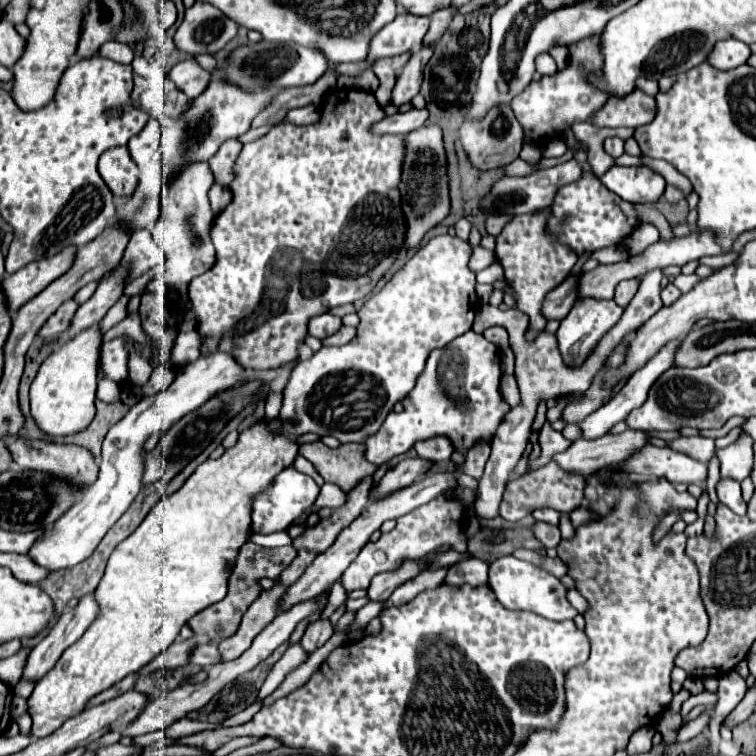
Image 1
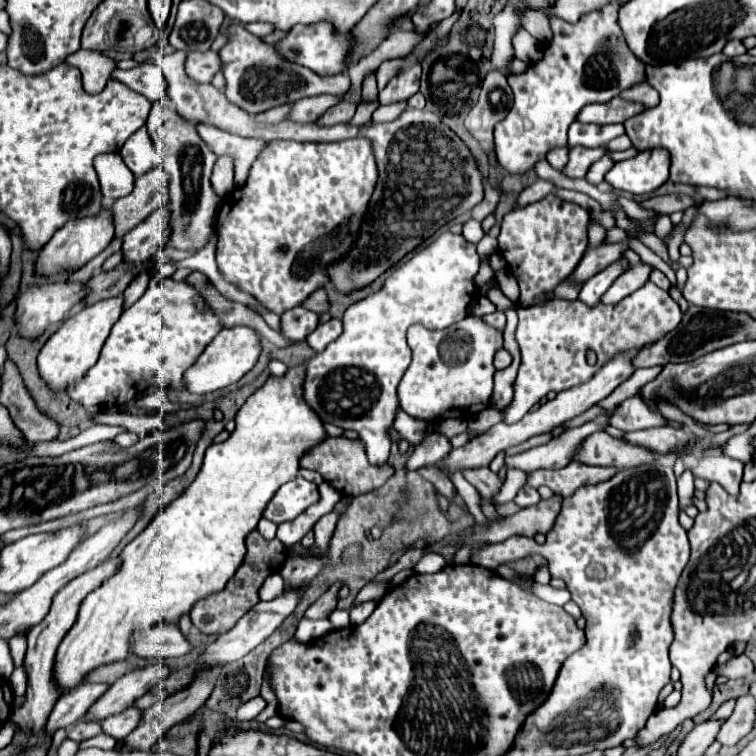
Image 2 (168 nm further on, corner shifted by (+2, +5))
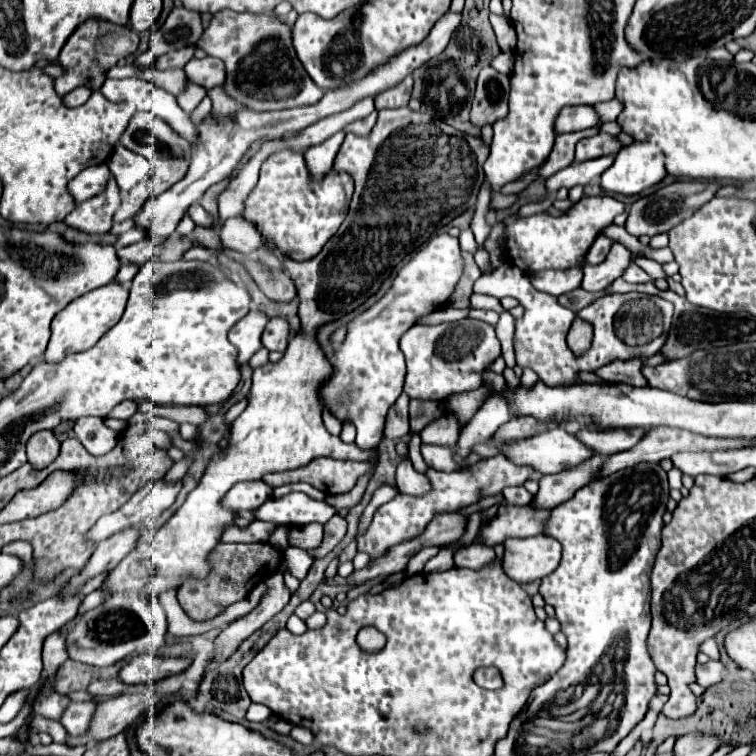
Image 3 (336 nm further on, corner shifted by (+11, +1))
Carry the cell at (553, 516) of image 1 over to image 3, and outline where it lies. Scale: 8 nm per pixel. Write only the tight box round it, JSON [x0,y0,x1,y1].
[503,487,533,505]

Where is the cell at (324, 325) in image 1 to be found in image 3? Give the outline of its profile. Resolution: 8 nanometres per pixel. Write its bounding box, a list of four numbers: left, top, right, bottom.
[263,317,289,351]

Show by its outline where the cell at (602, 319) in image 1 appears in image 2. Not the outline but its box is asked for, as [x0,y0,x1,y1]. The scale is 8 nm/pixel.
[578,257,630,307]

